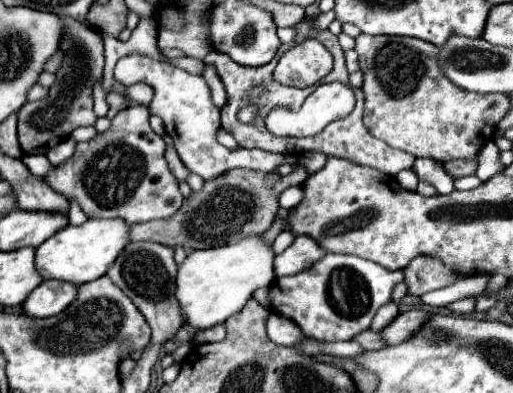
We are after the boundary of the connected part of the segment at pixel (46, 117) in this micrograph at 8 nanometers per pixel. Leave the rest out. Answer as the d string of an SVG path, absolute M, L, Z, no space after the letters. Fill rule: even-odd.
M61 17L67 25L61 41L61 51L67 51L61 69L57 71L57 83L49 95L37 103L25 103L19 111L19 143L25 153L47 153L51 147L61 143L77 127L93 127L97 115L93 113L93 83L103 77L103 41L101 35L79 21Z

